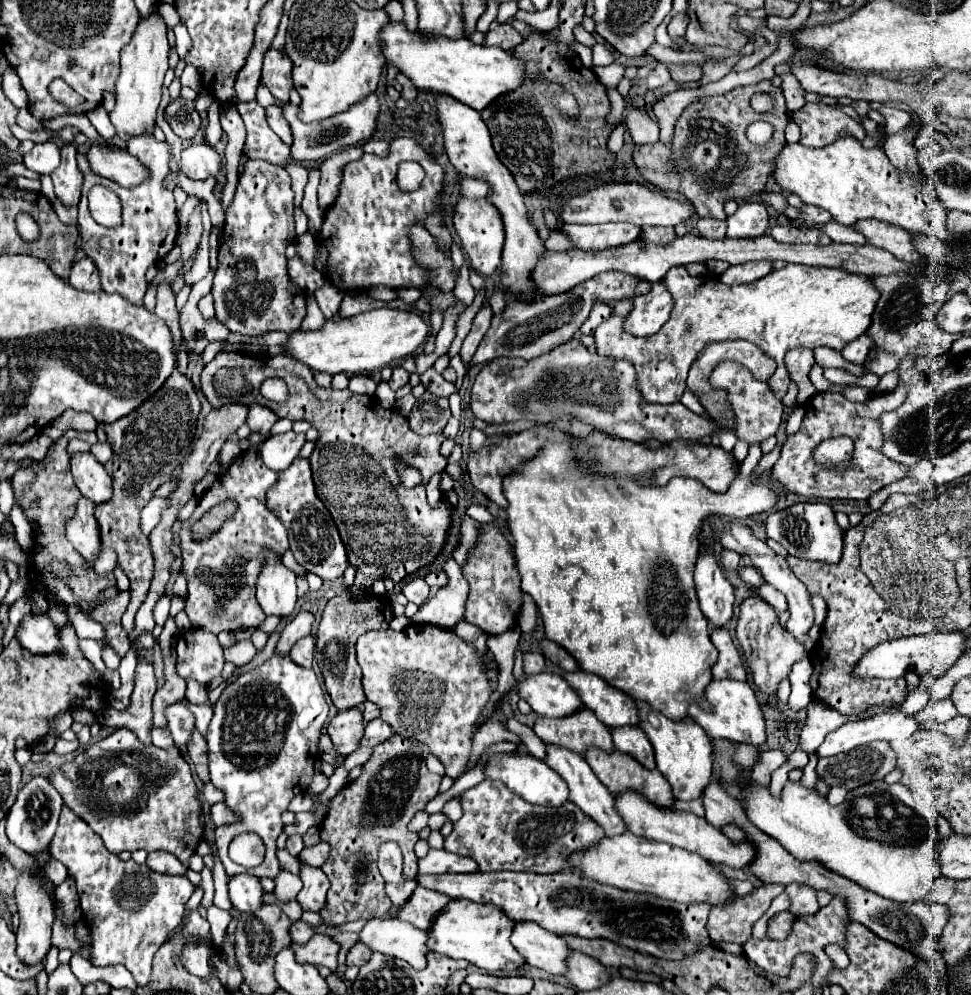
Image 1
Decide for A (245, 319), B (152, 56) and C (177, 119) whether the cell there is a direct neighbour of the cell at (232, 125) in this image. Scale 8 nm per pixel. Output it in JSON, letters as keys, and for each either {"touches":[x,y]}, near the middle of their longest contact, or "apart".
{"A":{"touches":[234,193]},"B":"apart","C":"apart"}

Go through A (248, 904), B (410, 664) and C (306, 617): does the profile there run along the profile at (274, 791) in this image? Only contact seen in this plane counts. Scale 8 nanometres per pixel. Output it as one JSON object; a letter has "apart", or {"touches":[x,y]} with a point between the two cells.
{"A":{"touches":[244,872]},"B":"apart","C":{"touches":[282,654]}}

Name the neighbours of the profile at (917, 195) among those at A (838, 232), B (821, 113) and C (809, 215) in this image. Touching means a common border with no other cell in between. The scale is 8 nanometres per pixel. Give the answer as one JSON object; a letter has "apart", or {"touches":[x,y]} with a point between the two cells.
{"A":{"touches":[841,223]},"B":{"touches":[830,143]},"C":{"touches":[821,207]}}

